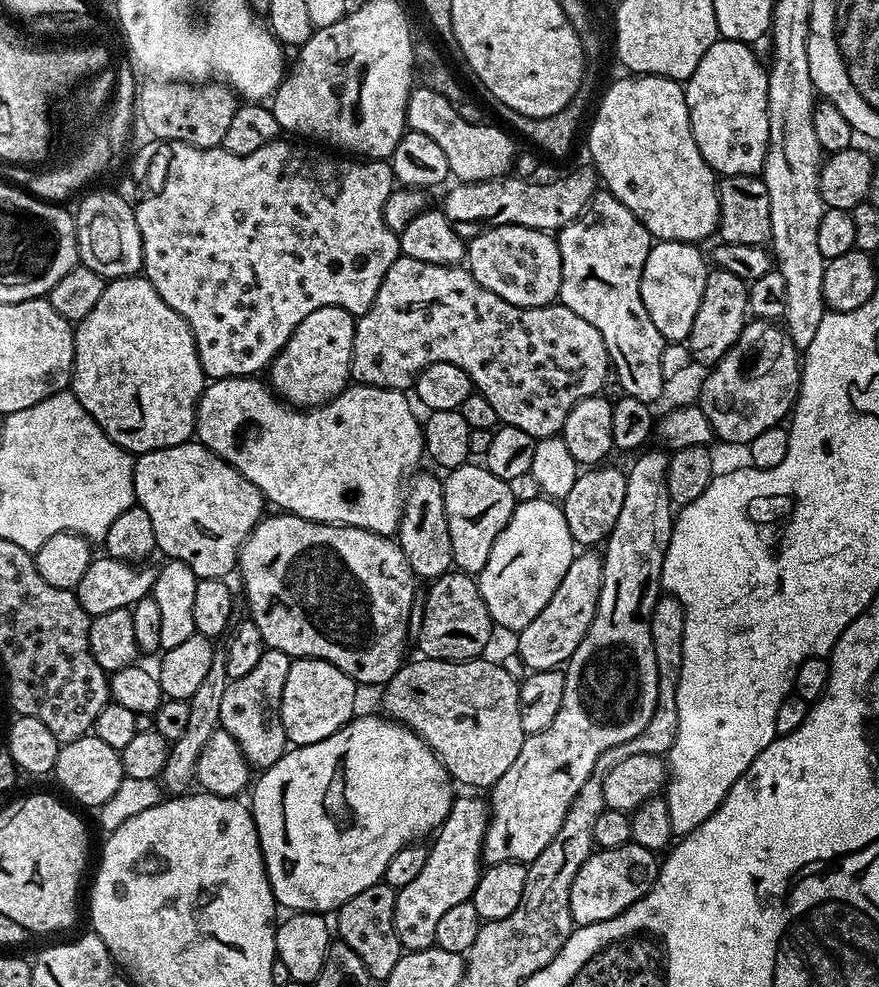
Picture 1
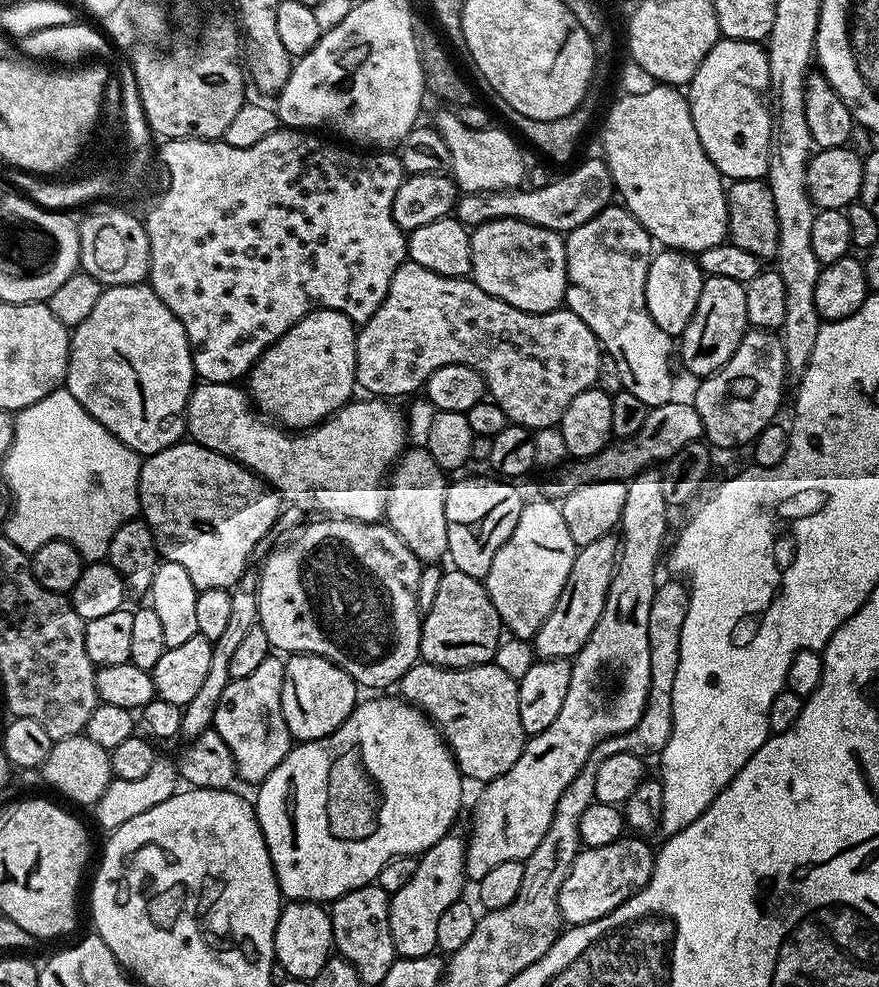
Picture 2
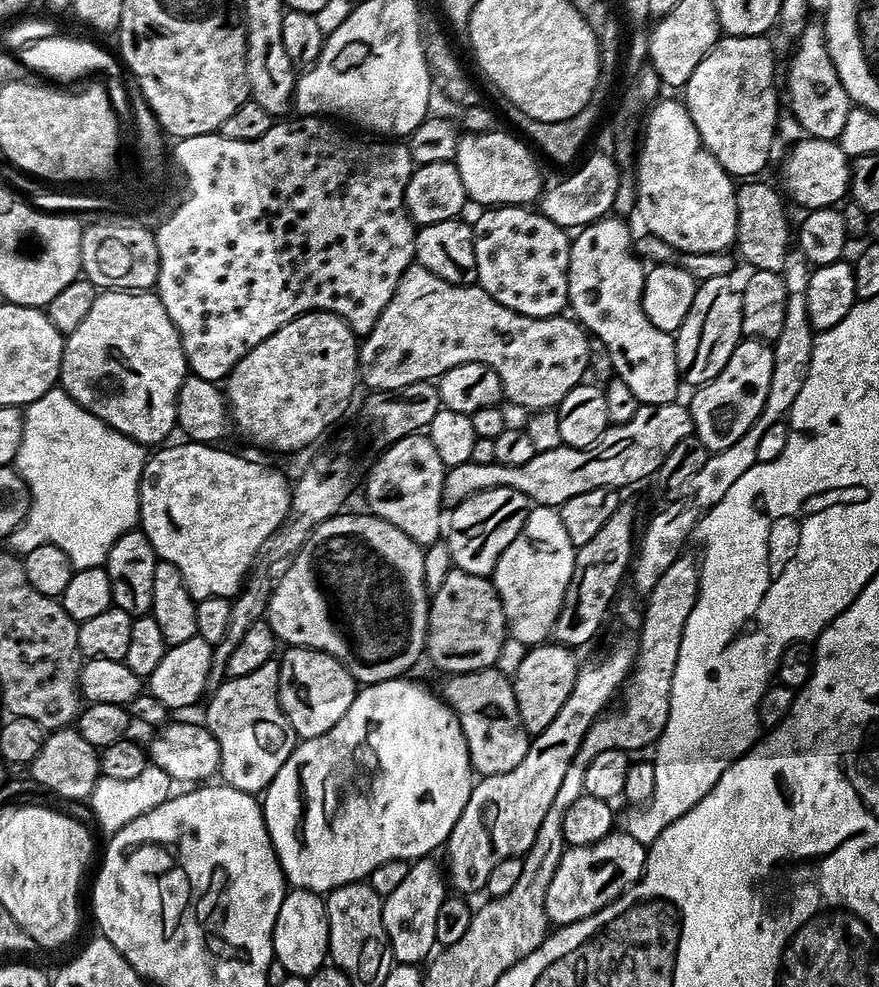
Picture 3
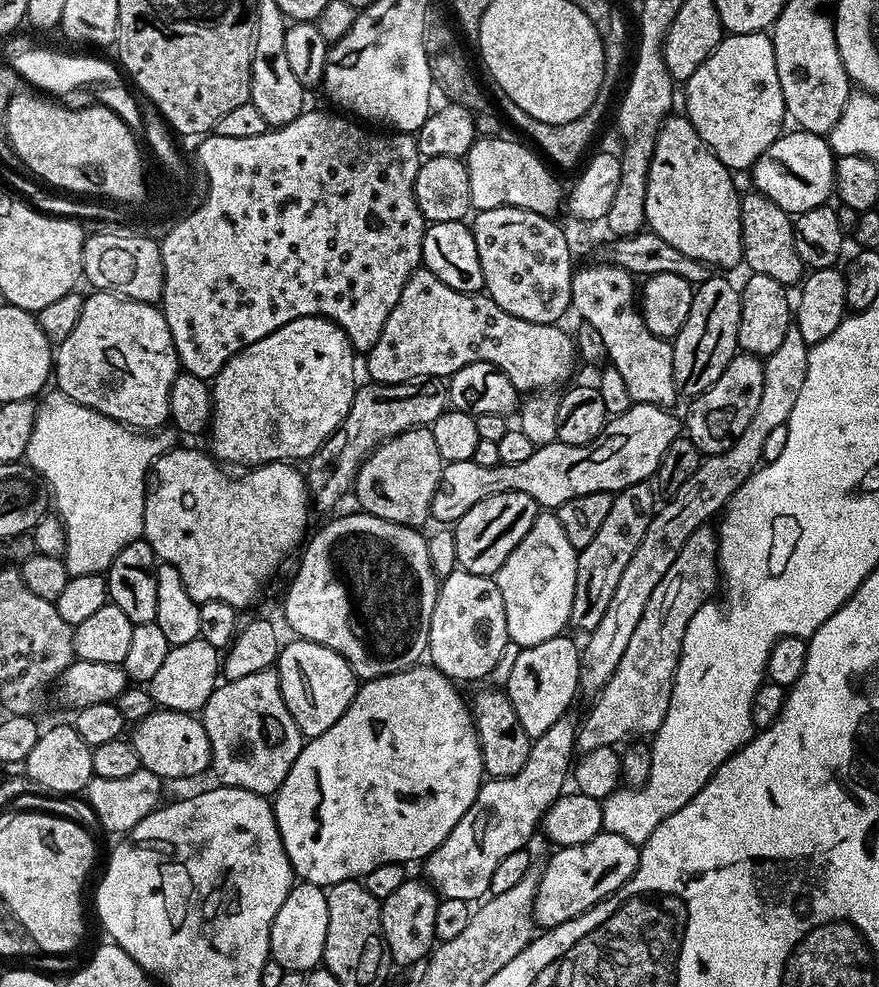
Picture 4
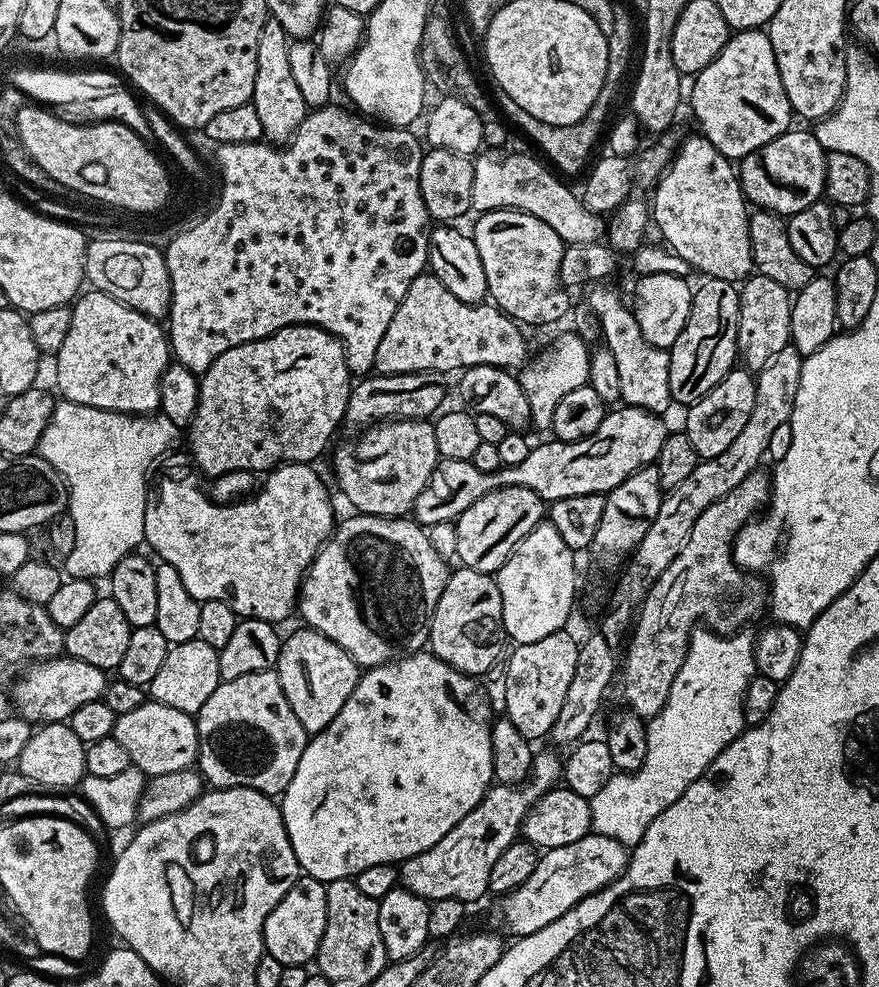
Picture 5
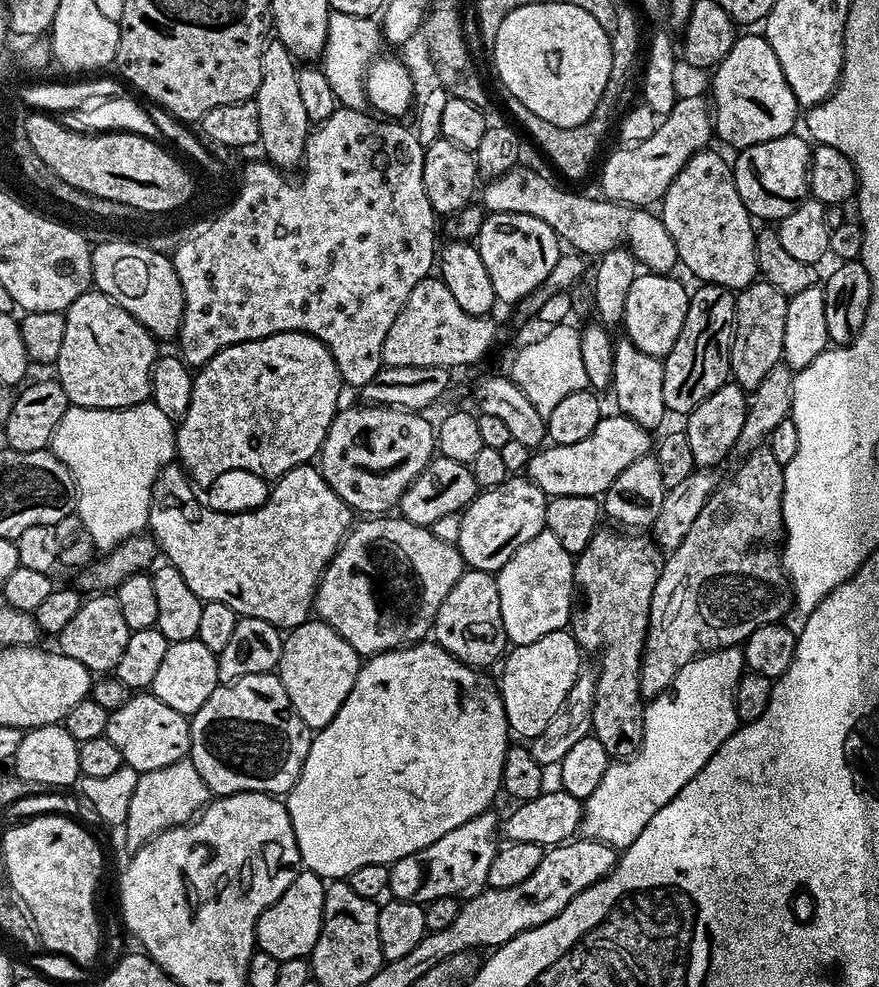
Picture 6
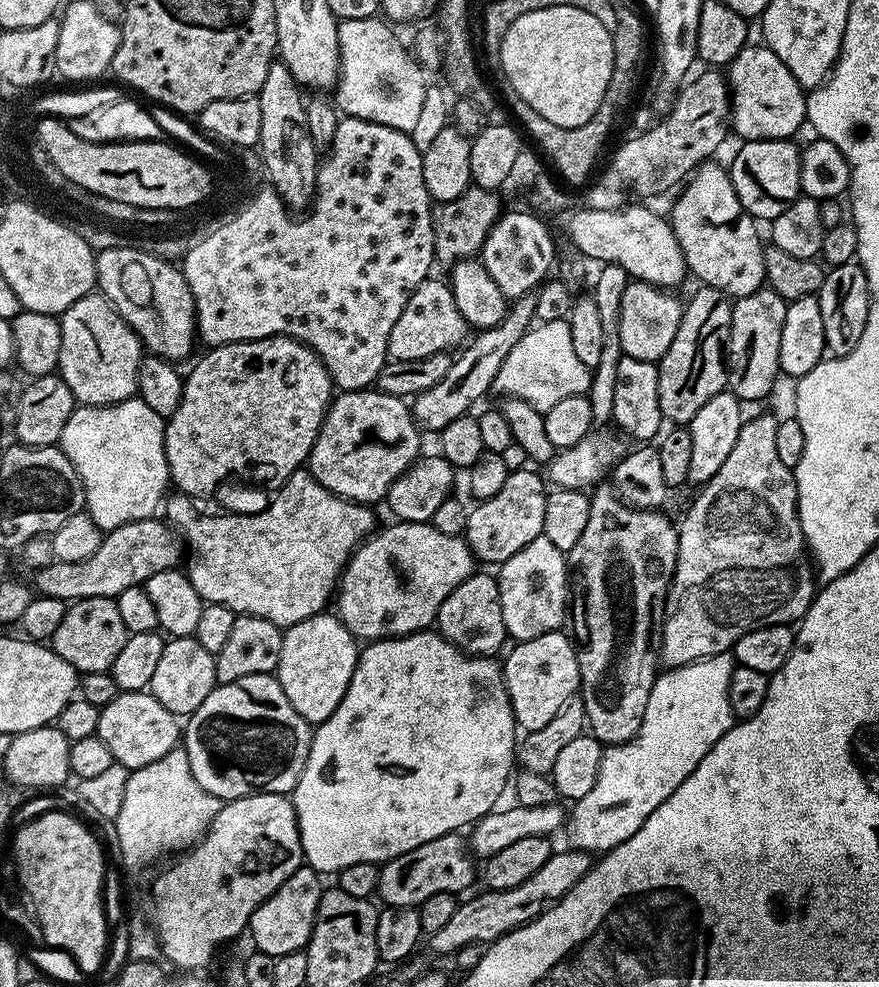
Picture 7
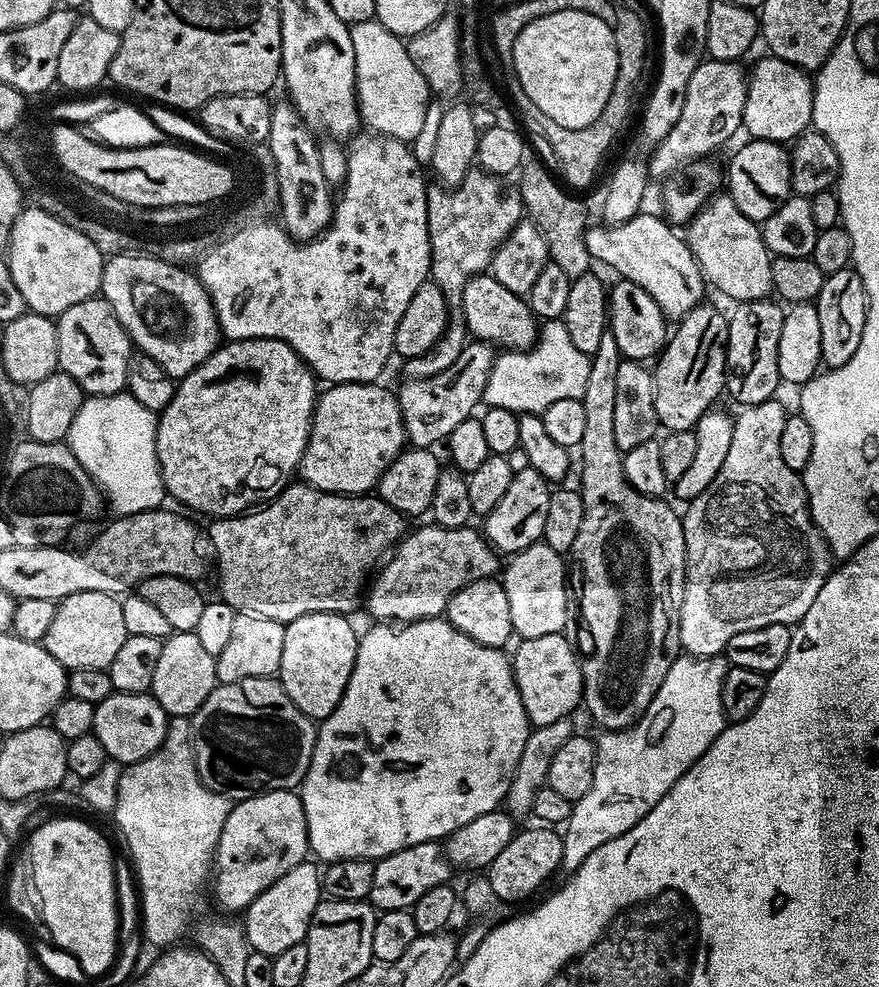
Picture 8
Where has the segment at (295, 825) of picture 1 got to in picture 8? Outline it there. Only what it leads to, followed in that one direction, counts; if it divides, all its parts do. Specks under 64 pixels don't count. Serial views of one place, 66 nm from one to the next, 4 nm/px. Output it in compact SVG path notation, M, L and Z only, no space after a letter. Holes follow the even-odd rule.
M438 616L429 620L415 620L409 624L376 622L371 626L373 628L365 636L363 633L359 637L354 670L338 706L319 725L312 761L298 788L306 810L308 846L311 855L317 856L317 861L358 858L375 862L410 846L443 841L454 830L466 826L466 822L474 822L474 818L482 818L482 814L497 811L505 803L510 782L518 770L518 758L522 758L522 750L530 731L526 706L522 706L522 694L518 694L507 651L482 646L474 642L474 638L466 638L466 634L462 634L447 618Z

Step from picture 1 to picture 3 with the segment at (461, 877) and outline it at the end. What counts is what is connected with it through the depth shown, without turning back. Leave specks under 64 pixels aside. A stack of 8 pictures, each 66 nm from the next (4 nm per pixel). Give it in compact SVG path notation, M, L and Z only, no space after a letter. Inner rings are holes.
M421 858L409 863L404 881L389 896L383 897L382 926L386 926L388 945L395 963L420 966L433 955L437 947L434 934L436 915L445 895L446 876L441 865L439 868L432 858Z

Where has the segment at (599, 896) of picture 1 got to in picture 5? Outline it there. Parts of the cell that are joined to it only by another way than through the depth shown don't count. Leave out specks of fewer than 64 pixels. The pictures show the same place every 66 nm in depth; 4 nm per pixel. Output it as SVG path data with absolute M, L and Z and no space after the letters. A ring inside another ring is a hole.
M595 834L578 838L578 842L570 842L570 846L547 849L537 859L534 874L530 874L530 878L526 878L526 882L522 882L522 886L518 886L512 892L503 893L497 899L500 901L492 908L492 916L496 919L497 924L495 927L509 937L519 938L542 930L542 926L550 926L550 922L558 922L558 918L562 918L562 914L566 914L566 910L578 906L578 902L582 902L582 898L590 898L590 894L614 883L627 868L629 855L629 849L625 845L619 844L614 838Z

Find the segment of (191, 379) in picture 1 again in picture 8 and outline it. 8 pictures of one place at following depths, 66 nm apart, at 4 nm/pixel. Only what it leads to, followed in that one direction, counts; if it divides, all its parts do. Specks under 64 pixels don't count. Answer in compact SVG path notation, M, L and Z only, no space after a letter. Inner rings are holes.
M93 298L70 306L70 310L60 313L56 320L56 333L59 371L74 378L85 394L109 396L125 391L134 345L107 300Z

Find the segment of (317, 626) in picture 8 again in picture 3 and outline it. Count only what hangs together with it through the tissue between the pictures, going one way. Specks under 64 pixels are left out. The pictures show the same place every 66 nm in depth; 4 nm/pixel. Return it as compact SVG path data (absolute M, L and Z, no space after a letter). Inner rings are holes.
M289 647L284 657L279 657L280 705L296 732L297 737L307 738L326 734L354 702L358 682L330 654L319 652L317 648Z

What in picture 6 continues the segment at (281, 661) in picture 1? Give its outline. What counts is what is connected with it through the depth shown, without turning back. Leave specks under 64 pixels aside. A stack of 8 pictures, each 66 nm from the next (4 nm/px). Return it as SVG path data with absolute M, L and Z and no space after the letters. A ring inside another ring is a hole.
M276 672L246 674L246 678L221 684L210 698L206 698L206 702L202 702L190 723L190 758L194 762L194 770L202 774L202 782L206 782L209 793L217 797L239 792L267 792L269 796L283 797L296 784L312 745L313 733L306 722L298 718Z

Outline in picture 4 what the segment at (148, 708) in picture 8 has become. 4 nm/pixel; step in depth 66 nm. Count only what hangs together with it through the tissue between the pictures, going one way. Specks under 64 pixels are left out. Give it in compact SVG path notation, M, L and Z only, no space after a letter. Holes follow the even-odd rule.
M160 708L146 718L135 721L130 739L134 750L138 750L140 767L158 774L161 780L188 780L209 771L212 762L210 738L206 738L203 719L191 712L175 712Z

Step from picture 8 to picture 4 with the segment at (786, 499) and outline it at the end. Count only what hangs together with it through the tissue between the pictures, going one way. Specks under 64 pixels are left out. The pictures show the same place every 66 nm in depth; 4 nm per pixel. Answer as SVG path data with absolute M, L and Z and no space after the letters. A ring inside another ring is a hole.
M705 526L690 534L686 546L682 546L678 558L674 558L674 566L666 570L666 578L654 586L654 594L650 594L650 602L646 602L646 610L642 618L638 618L634 634L630 634L630 646L626 646L618 670L614 670L606 686L593 699L597 700L585 714L584 721L579 721L577 753L620 746L633 738L651 738L662 726L666 710L670 710L686 626L697 610L715 597L712 595L716 592L716 583L719 585L722 580L716 559L718 536L710 529Z

